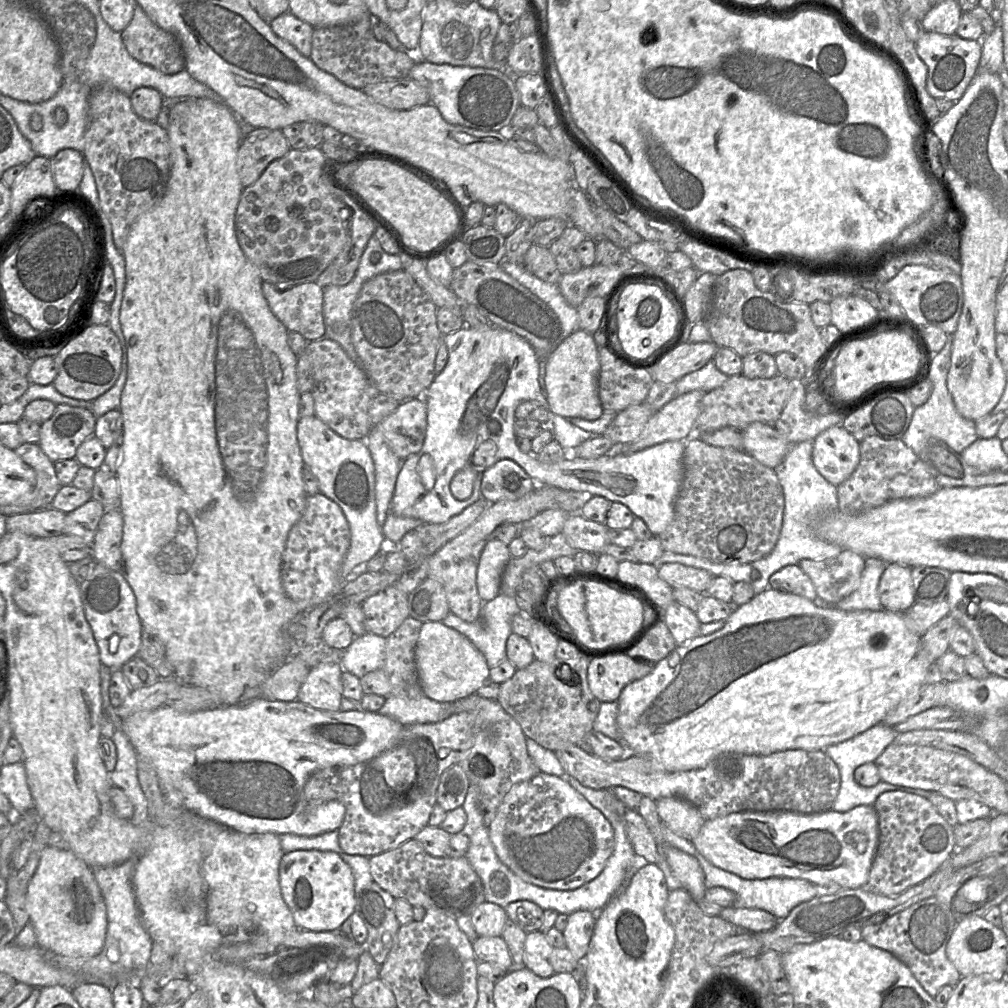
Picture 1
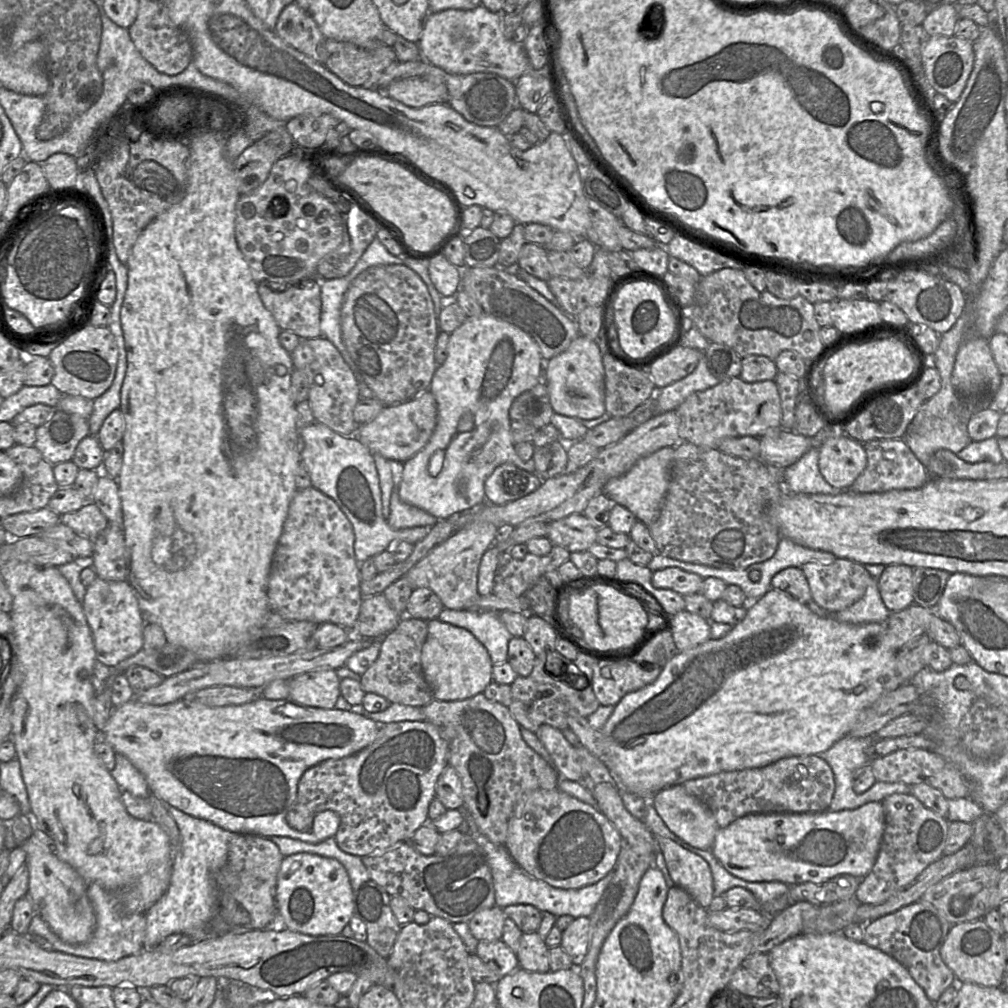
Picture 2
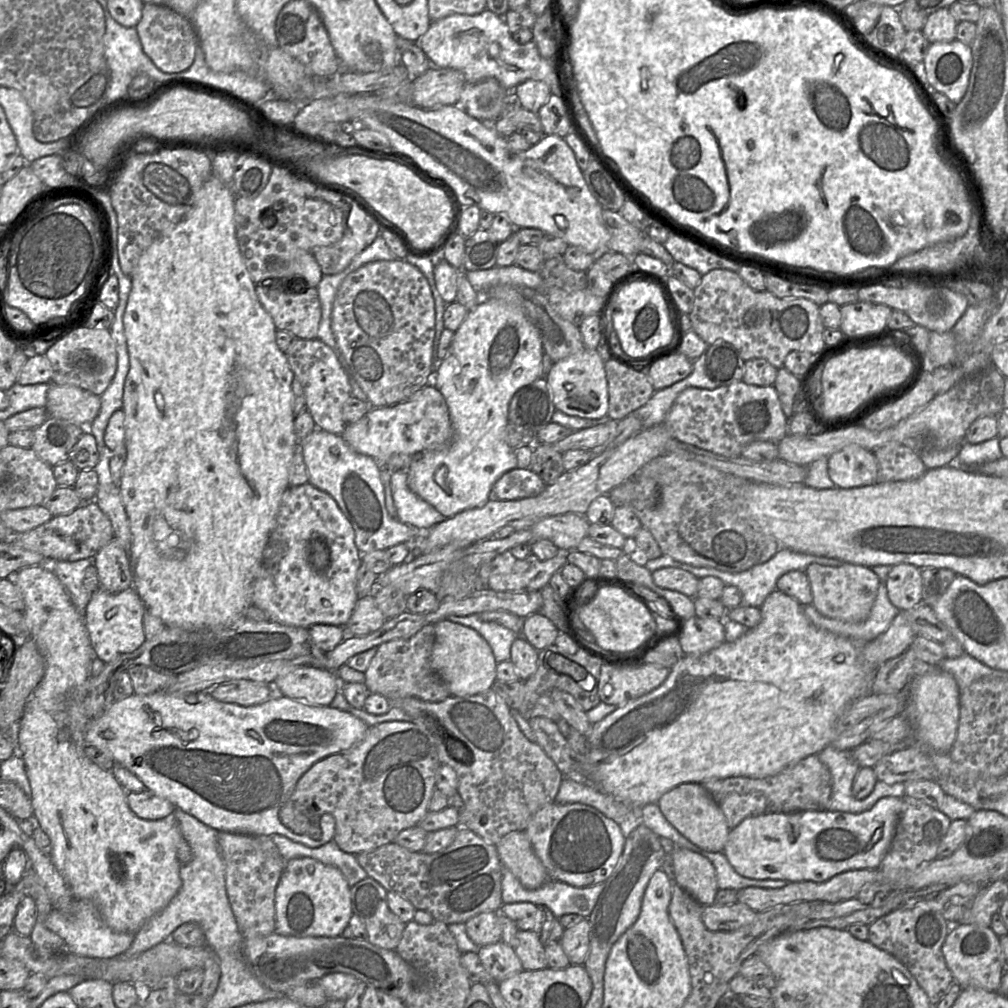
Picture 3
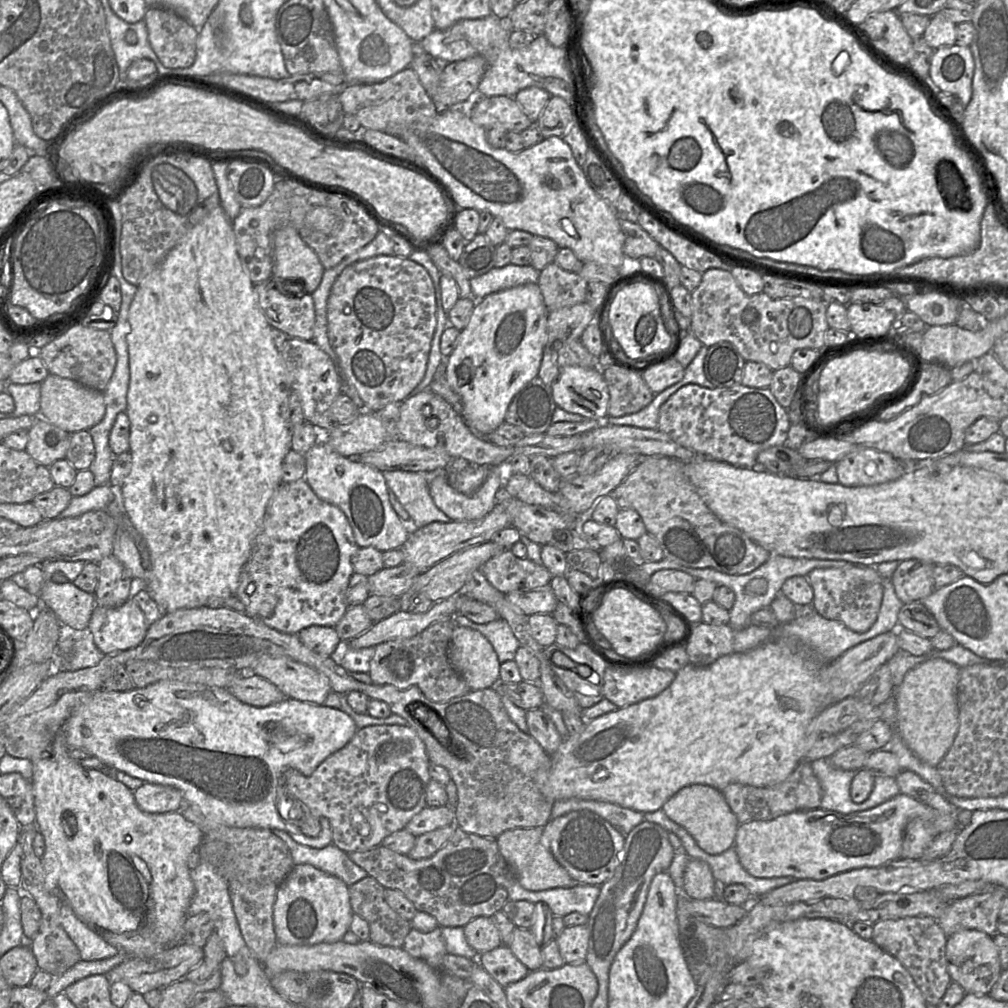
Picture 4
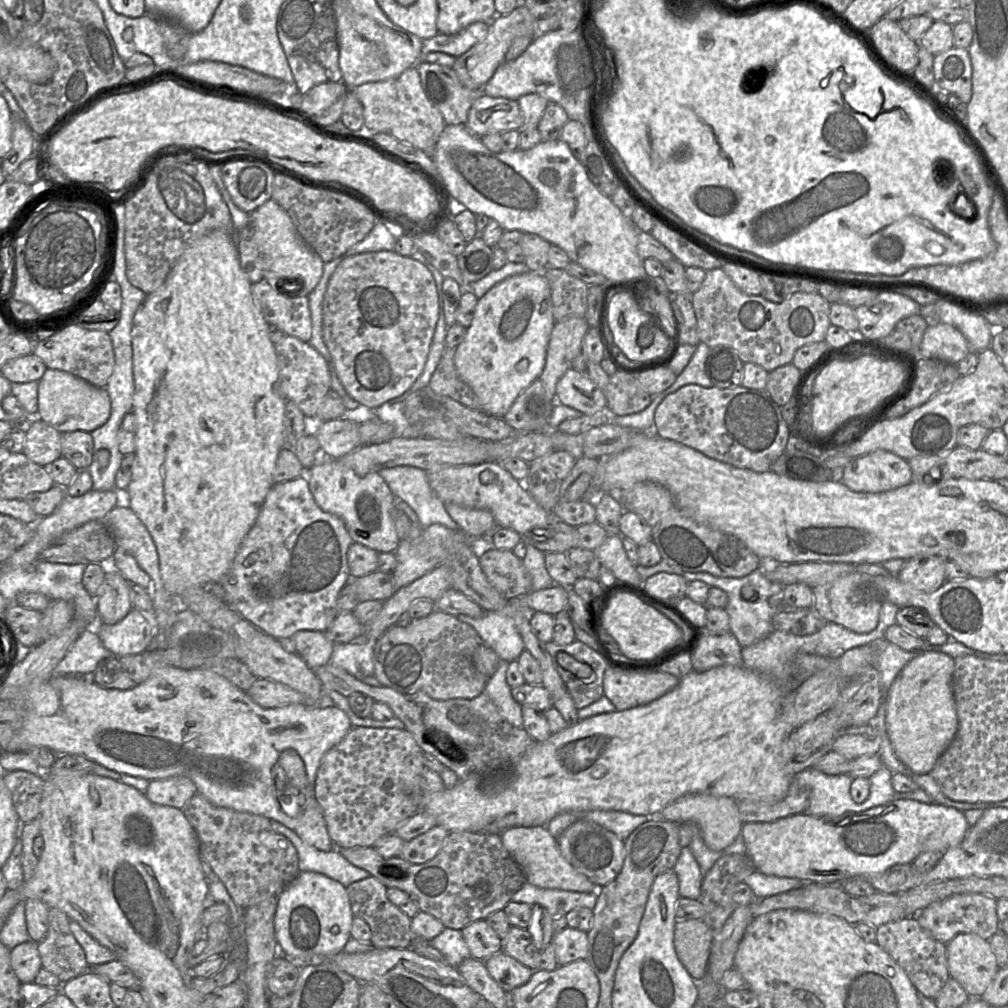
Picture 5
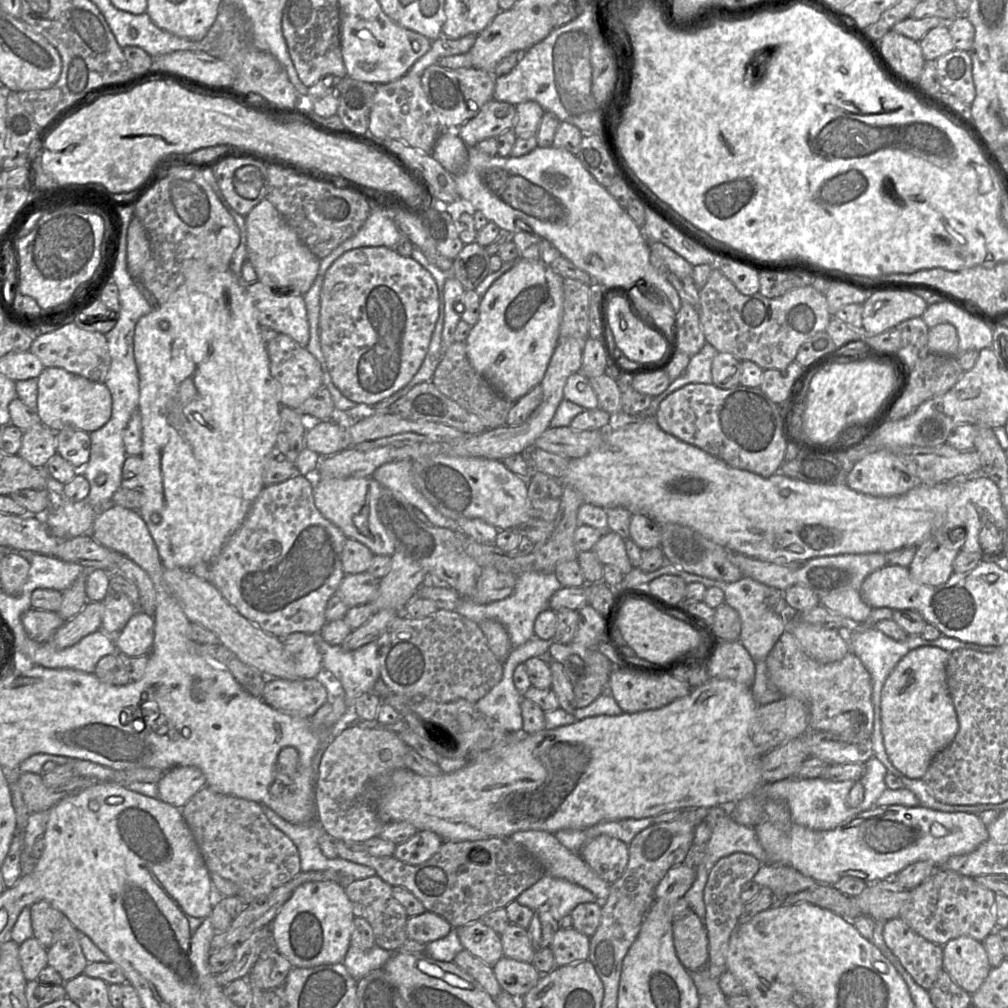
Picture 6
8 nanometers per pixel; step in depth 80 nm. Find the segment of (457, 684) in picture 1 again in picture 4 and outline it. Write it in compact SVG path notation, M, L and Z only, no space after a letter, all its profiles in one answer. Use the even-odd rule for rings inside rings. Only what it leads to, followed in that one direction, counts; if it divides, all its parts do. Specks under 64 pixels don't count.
M457 625L448 648L448 659L471 691L499 684L500 662L490 642L478 631Z

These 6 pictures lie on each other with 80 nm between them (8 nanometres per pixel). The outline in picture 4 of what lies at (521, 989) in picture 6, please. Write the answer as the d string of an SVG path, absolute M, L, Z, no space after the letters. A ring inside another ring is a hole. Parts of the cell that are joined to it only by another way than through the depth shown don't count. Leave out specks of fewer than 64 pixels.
M505 945L479 954L478 963L503 988L530 972Z

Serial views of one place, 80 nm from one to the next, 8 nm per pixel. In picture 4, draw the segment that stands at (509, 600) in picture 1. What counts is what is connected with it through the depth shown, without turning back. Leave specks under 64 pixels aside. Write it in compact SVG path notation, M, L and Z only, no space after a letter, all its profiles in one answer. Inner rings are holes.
M456 614L453 621L460 626L480 632L494 648L500 663L512 661L520 646L509 624L502 618L484 624L477 624L461 614Z

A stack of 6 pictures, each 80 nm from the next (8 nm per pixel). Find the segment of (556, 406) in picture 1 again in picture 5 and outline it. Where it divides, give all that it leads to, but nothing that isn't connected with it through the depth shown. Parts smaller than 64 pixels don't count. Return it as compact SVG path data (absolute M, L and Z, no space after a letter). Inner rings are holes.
M569 368L557 382L555 400L584 415L594 415L606 411L604 392L573 368Z

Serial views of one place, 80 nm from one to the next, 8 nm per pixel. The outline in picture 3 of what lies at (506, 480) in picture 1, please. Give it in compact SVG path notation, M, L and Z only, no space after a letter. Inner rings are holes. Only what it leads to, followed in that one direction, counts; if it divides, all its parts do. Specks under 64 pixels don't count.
M515 468L504 473L493 485L491 498L518 500L539 495L546 484L532 470Z

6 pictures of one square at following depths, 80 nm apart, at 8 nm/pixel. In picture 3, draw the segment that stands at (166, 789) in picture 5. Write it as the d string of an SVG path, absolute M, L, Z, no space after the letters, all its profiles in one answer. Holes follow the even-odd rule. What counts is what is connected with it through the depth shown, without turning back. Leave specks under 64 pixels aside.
M147 788L139 793L127 792L126 799L132 812L145 820L156 820L172 816L176 809L171 802L157 796Z

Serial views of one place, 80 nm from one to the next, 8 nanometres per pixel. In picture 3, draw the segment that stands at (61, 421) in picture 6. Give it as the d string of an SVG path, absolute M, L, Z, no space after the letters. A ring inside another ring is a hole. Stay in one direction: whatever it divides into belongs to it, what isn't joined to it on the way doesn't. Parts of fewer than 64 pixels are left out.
M50 382L45 409L48 417L89 425L100 410L100 395L71 385Z

